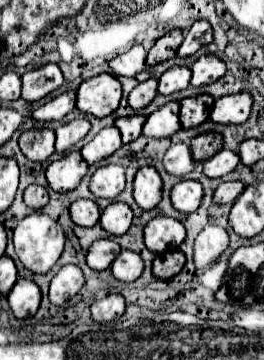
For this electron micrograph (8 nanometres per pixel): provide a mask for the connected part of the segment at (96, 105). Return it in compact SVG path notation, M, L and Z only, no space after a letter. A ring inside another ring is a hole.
M99 74L85 80L77 90L77 108L95 118L109 116L121 100L121 84L113 74Z

